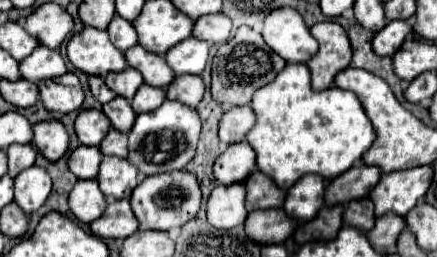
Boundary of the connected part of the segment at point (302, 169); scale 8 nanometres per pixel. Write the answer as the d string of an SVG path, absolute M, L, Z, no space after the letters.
M286 65L272 83L260 87L254 93L250 107L256 113L256 123L246 133L246 141L256 151L258 169L270 175L270 179L274 179L274 183L278 183L278 187L282 187L284 191L290 189L306 173L316 173L324 179L338 177L342 171L348 171L354 161L358 161L374 143L374 129L370 125L370 119L362 111L358 97L338 87L312 91L310 71L306 65Z

